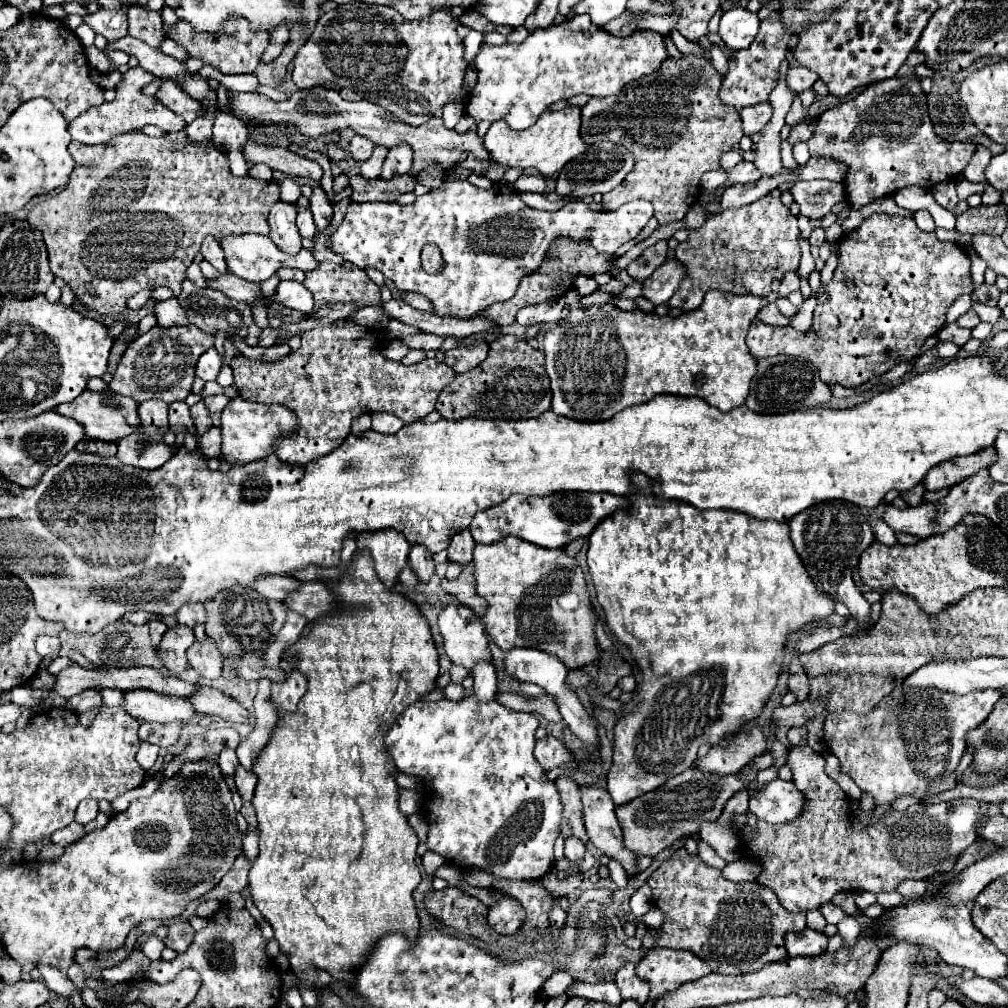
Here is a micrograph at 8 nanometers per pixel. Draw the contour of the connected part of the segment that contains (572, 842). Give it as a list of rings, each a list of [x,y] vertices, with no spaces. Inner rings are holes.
[[[567,838],[567,840],[565,840],[565,858],[571,862],[571,870],[573,870],[573,872],[569,872],[571,876],[581,874],[581,872],[575,870],[575,868],[577,868],[577,864],[583,860],[583,856],[585,856],[585,844],[583,844],[581,840],[577,840],[577,838]]]

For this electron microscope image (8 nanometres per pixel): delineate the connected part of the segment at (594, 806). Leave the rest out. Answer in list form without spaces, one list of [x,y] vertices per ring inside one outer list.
[[[579,786],[583,804],[583,822],[589,840],[609,858],[621,862],[625,872],[635,874],[637,856],[623,846],[621,826],[615,816],[615,804],[607,790],[599,786]]]

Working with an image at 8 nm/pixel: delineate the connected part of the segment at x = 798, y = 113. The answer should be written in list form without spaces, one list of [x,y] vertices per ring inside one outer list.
[[[795,98],[793,104],[791,104],[791,112],[787,114],[785,122],[787,122],[787,126],[797,126],[803,118],[805,118],[805,108],[801,106],[801,100]]]

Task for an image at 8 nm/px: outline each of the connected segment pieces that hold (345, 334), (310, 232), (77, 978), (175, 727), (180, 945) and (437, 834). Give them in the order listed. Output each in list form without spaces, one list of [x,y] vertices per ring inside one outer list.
[[[345,320],[341,326],[337,322],[317,326],[299,336],[299,350],[291,350],[275,362],[251,360],[243,354],[231,360],[235,386],[243,400],[281,404],[295,412],[299,420],[297,432],[285,436],[285,440],[277,440],[275,448],[275,456],[283,462],[307,464],[333,452],[347,438],[351,420],[361,414],[389,412],[405,424],[419,422],[435,410],[439,392],[455,376],[445,362],[437,362],[435,358],[425,358],[411,366],[385,358],[383,330],[365,328],[353,320]]]
[[[299,210],[297,212],[297,228],[299,228],[299,234],[303,238],[313,238],[317,234],[317,226],[315,226],[309,210]]]
[[[73,962],[73,964],[71,964],[71,968],[67,970],[67,976],[69,976],[69,980],[71,980],[77,988],[81,988],[81,990],[85,988],[85,986],[83,986],[83,982],[85,982],[85,978],[87,978],[87,976],[81,972],[81,968],[79,968],[75,962]]]
[[[143,722],[139,728],[139,738],[151,744],[157,744],[159,748],[171,748],[177,744],[183,724],[159,724],[159,722]]]
[[[177,920],[167,926],[167,936],[163,942],[167,948],[185,952],[187,946],[193,942],[193,936],[195,936],[195,930],[191,928],[191,924],[187,920]]]
[[[481,660],[481,664],[473,666],[471,676],[475,680],[473,694],[465,696],[461,702],[421,700],[411,704],[387,732],[385,744],[401,772],[427,778],[433,784],[435,794],[431,800],[425,800],[423,806],[429,820],[429,850],[441,854],[447,862],[461,866],[461,870],[485,870],[499,882],[541,880],[555,864],[553,844],[559,836],[561,800],[557,784],[547,778],[547,772],[533,758],[539,720],[535,714],[513,712],[495,702],[497,676],[493,664]]]

